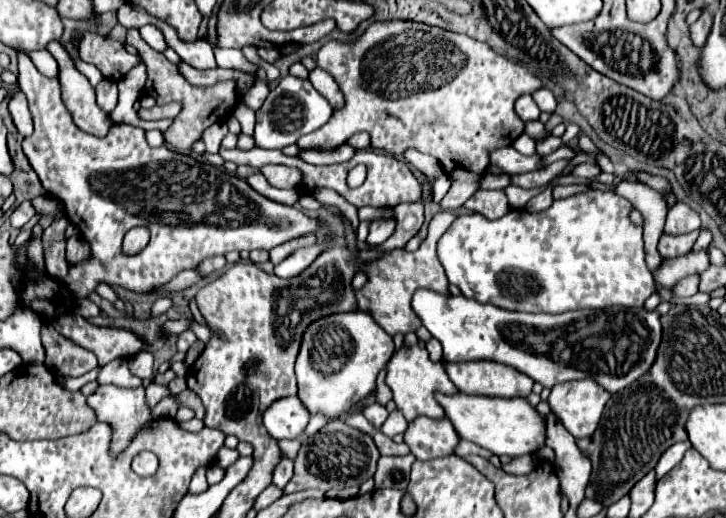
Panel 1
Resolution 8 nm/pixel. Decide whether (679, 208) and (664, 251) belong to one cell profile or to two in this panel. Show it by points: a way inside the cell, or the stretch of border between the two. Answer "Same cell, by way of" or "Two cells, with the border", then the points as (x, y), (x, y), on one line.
Two cells, with the border (663, 231), (670, 233), (671, 235), (680, 235), (683, 233), (690, 233), (695, 229), (700, 229)

